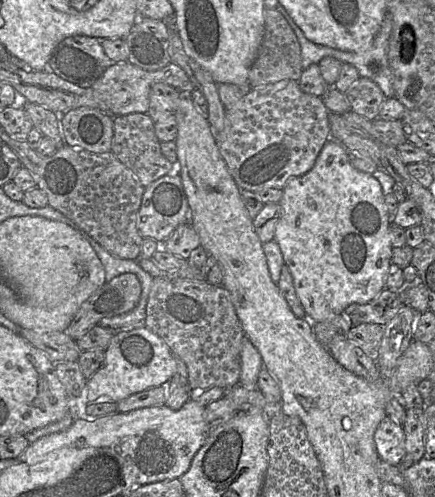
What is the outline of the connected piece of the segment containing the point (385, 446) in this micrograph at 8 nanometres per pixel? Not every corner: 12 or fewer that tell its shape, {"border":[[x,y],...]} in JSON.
{"border":[[385,417],[375,430],[379,459],[400,465],[406,454],[401,425]]}

